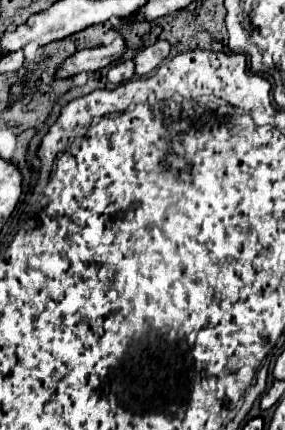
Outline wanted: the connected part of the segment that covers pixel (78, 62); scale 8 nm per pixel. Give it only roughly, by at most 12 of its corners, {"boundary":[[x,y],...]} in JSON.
{"boundary":[[117,36],[107,46],[79,50],[55,72],[71,78],[109,66],[125,52]]}

